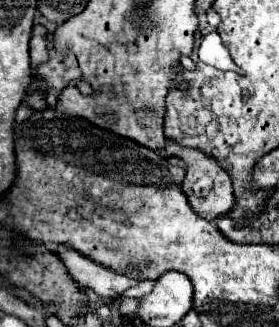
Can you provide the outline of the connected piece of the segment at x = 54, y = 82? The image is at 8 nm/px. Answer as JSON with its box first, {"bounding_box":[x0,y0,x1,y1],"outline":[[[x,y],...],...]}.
{"bounding_box":[39,40,95,108],"outline":[[[49,40],[49,62],[39,66],[39,76],[47,82],[49,90],[47,90],[47,102],[53,108],[57,104],[57,98],[61,94],[61,90],[69,84],[69,82],[77,82],[79,90],[83,94],[91,94],[95,92],[87,82],[83,82],[81,78],[81,70],[77,66],[77,60],[73,58],[73,54],[63,56],[53,48],[53,40]]]}

